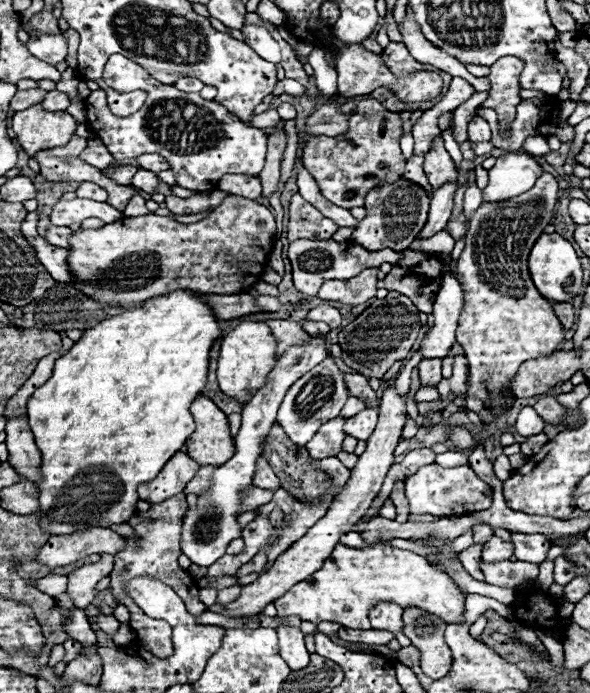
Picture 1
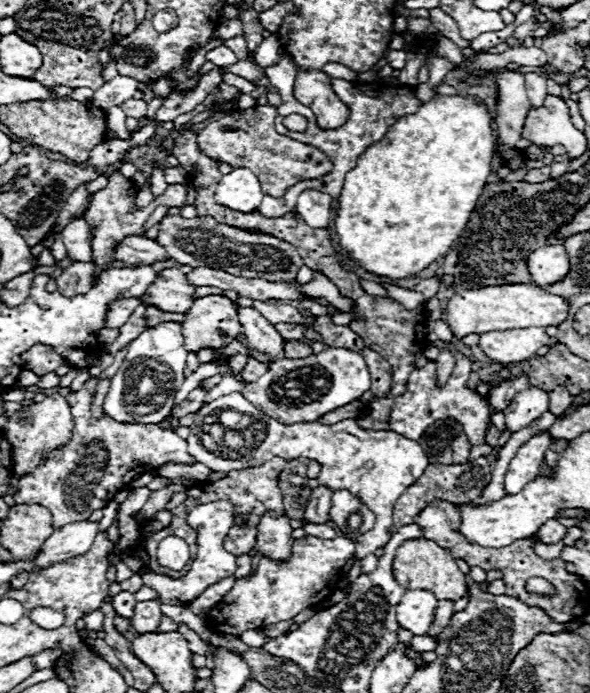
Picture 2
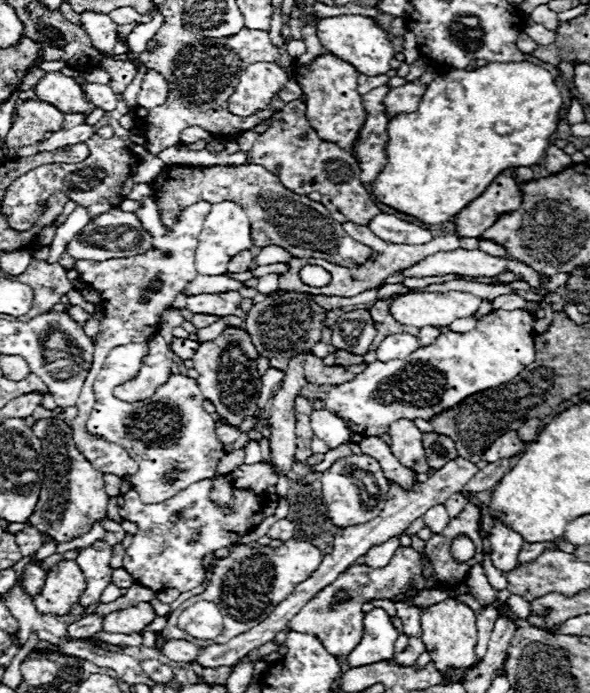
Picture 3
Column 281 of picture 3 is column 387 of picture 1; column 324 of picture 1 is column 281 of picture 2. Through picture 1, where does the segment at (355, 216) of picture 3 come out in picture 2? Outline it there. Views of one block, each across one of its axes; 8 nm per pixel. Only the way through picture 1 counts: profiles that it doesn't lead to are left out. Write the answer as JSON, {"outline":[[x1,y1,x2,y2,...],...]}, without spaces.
{"outline":[[256,104,248,110,232,110,230,114,208,122,206,128,198,132,198,146,206,156,222,160,232,168,250,168,258,176,262,192,274,198,284,196,286,190,294,186,298,180,314,180,334,168,330,158,322,150,292,140,288,136,280,136,274,130,274,118,276,106]]}

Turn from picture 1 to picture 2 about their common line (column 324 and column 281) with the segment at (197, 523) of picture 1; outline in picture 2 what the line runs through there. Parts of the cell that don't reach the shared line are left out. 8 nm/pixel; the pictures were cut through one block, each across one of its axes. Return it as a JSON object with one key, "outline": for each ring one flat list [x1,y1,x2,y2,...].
{"outline":[[236,306,236,312,242,328,248,332,248,348,268,358,284,358,282,336,276,332,274,326,270,326,270,322,260,312,242,306]]}

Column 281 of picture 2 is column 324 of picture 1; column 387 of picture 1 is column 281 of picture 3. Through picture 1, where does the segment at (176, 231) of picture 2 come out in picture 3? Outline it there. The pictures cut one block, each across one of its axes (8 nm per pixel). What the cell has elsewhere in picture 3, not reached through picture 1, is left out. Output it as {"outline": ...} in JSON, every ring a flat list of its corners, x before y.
{"outline":[[266,246,260,250,260,254,254,258,254,262,258,266,262,264,278,264,278,262,288,262,292,256,290,252,286,252,284,248,278,248,278,246]]}

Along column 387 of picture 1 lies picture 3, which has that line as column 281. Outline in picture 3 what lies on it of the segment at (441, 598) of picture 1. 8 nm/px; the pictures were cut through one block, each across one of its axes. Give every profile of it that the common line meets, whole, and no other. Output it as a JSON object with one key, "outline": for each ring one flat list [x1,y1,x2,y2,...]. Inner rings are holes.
{"outline":[[294,538,286,540,280,548,270,548,270,546,262,546,258,542,250,542,250,544,232,544,226,558,214,558,214,554,210,554,208,558,202,560,204,568,208,568,210,562,214,562,212,580,210,580,208,588,202,594,186,600,168,618,168,624,160,634,164,636,164,640,180,638,180,640,188,640,200,648,210,646,210,644,224,644,226,640,254,628,254,624,258,624,258,620,264,620,276,608,276,604,280,604,290,592,294,592,296,584,300,584,302,580,312,576,312,572,320,564,320,560,322,560,322,552,318,548,314,548,310,542,298,542],[194,600,210,600,210,602,218,604,218,608,222,608,224,632,216,640,196,640,190,634,186,634,182,628,178,628,180,612,184,608,188,608,190,604,194,604]]}

